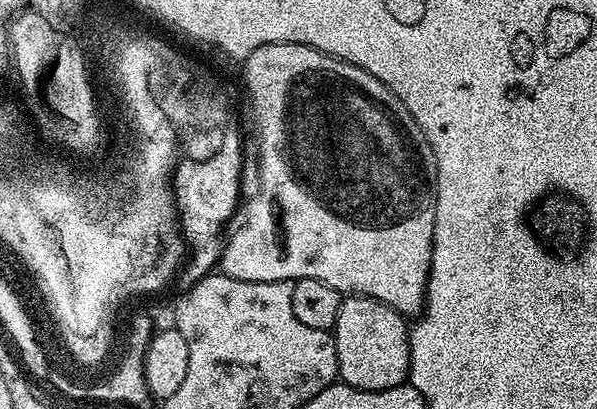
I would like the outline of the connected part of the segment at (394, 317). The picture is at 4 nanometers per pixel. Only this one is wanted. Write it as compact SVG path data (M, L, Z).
M347 295L338 311L332 335L341 383L359 388L362 392L379 392L407 383L410 375L410 329L407 317L395 308L389 308L384 302L373 300L370 296Z

